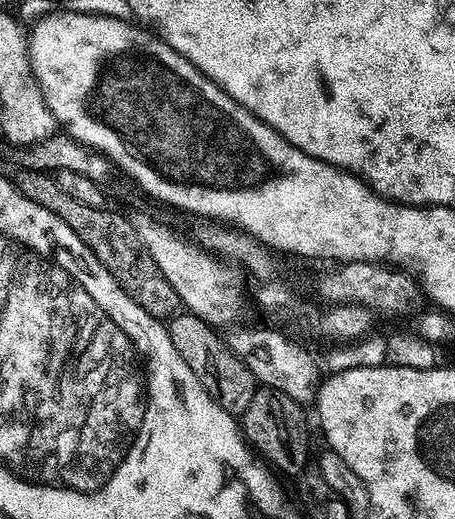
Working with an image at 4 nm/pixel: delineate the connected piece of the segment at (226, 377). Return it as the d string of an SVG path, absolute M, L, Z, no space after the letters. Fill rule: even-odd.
M181 310L167 321L168 340L174 342L176 354L182 358L186 366L190 366L192 375L206 386L206 390L231 416L243 416L246 406L250 406L250 398L254 398L258 382L254 374L244 365L243 360L232 352L227 339L219 336L217 329L193 312Z

